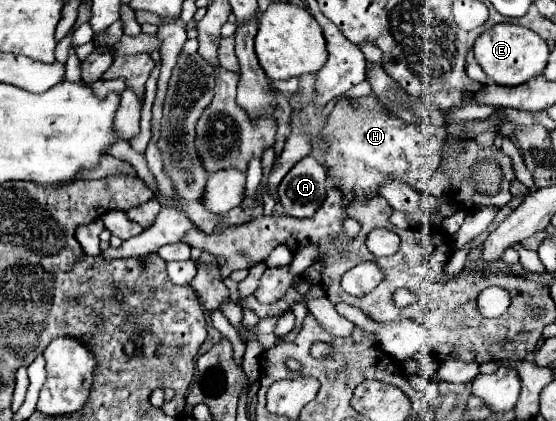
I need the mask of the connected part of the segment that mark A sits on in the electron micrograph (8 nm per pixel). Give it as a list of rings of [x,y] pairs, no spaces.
[[[304,156],[280,182],[278,202],[284,214],[294,218],[312,216],[326,200],[326,166],[314,156]]]

